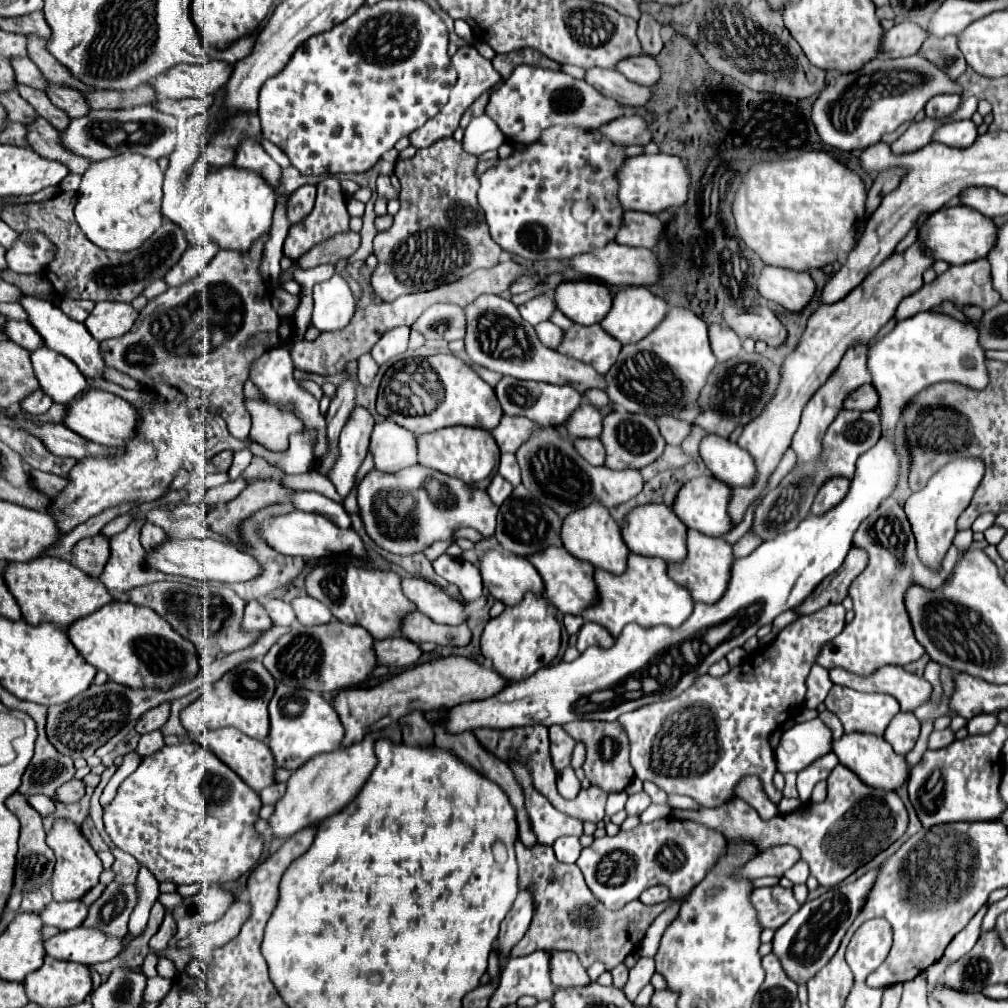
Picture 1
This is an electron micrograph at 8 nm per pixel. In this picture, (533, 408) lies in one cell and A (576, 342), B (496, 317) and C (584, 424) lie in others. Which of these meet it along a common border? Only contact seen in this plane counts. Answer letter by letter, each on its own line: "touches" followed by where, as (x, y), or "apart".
A: apart
B: touches (547, 382)
C: touches (573, 411)

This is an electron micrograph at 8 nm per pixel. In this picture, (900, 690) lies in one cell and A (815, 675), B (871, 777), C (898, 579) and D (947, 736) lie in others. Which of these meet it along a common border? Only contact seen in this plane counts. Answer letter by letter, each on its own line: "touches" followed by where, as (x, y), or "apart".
A: touches (829, 678)
B: apart
C: touches (863, 675)
D: apart

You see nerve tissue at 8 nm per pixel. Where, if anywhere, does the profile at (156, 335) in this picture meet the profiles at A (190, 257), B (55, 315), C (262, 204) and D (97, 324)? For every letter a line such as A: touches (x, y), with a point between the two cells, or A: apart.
A: touches (182, 284)
B: touches (101, 355)
C: touches (244, 251)
D: touches (123, 333)

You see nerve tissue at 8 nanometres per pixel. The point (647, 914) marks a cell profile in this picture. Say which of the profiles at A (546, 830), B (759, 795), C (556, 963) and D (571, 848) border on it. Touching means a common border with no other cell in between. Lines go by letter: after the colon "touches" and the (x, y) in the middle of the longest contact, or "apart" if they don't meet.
A: touches (544, 845)
B: apart
C: touches (571, 952)
D: touches (558, 858)

